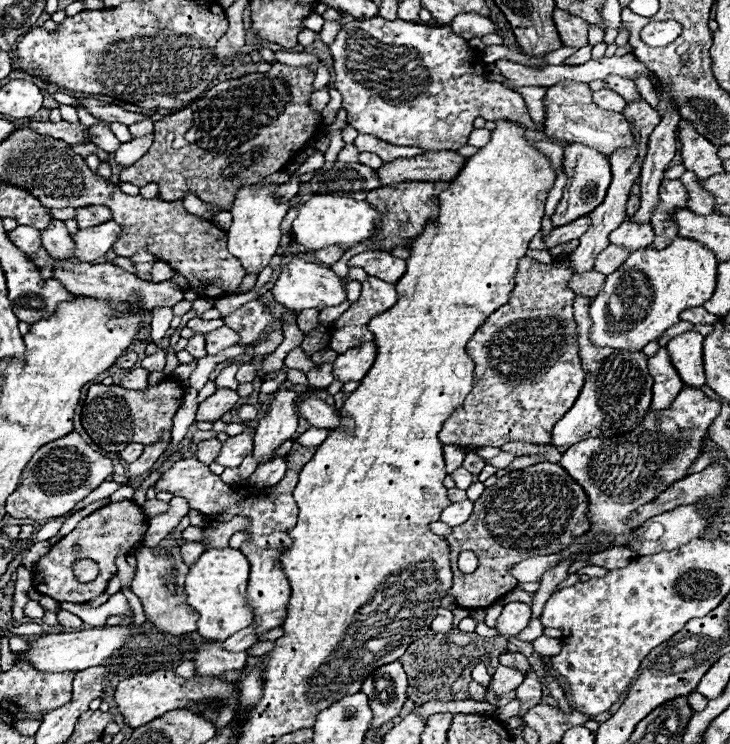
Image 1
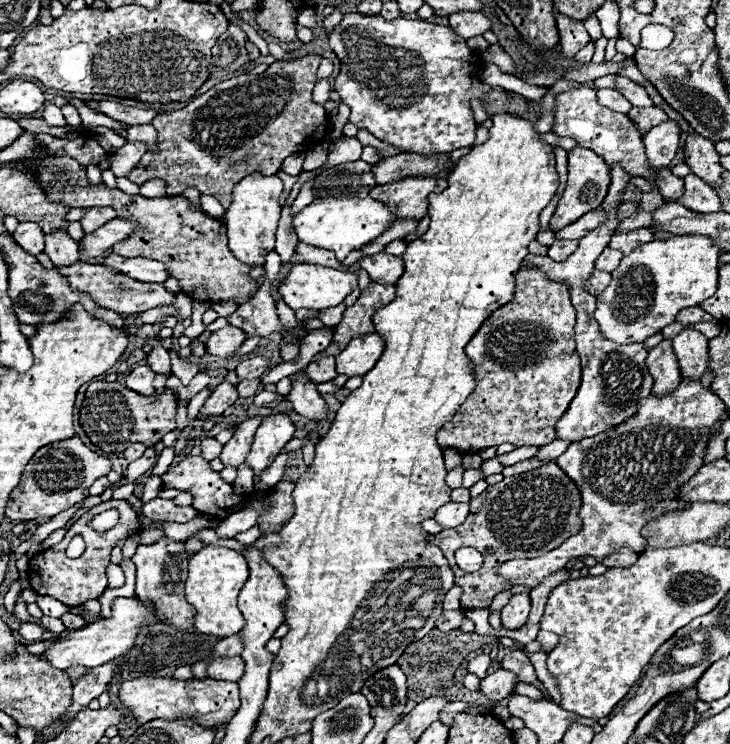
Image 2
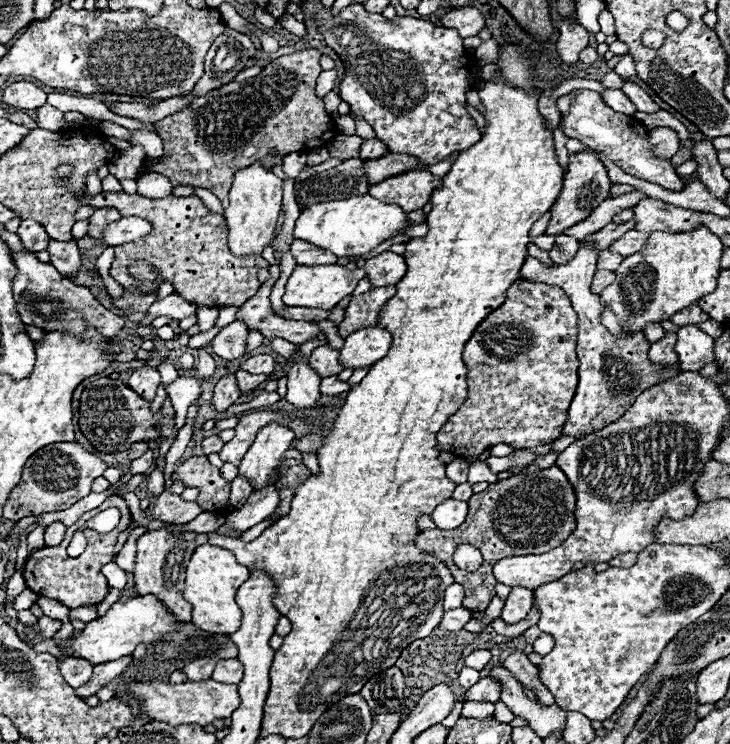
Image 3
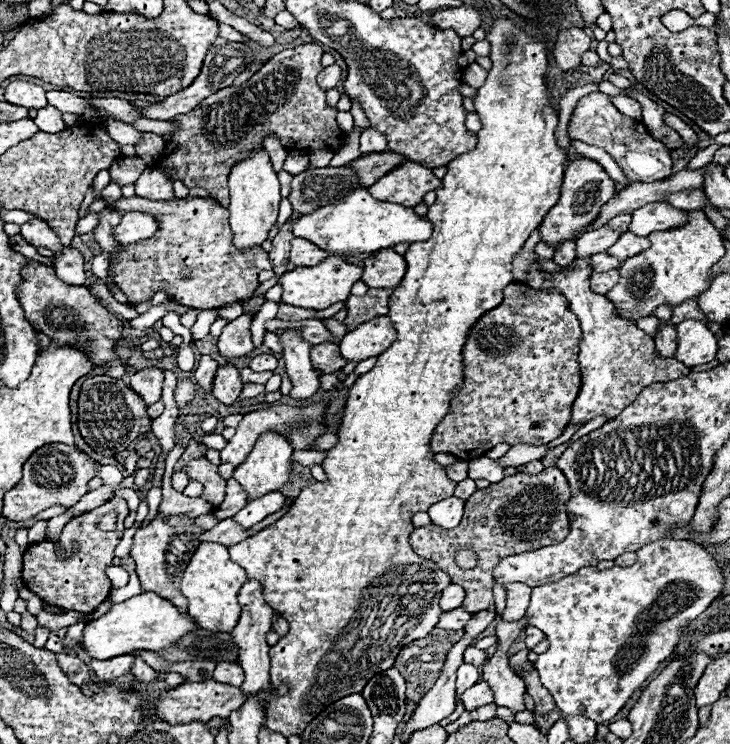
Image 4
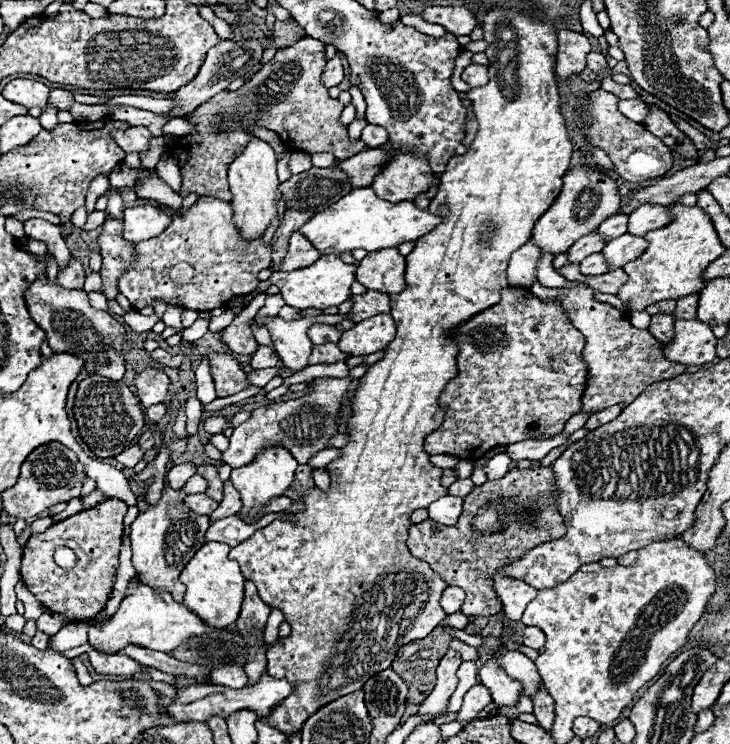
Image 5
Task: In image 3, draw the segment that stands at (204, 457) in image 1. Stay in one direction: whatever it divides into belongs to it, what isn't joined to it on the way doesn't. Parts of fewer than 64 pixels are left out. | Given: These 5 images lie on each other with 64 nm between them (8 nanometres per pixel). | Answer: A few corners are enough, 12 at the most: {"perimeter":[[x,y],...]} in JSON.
{"perimeter":[[208,436],[202,440],[204,456],[220,452],[224,442],[218,436]]}

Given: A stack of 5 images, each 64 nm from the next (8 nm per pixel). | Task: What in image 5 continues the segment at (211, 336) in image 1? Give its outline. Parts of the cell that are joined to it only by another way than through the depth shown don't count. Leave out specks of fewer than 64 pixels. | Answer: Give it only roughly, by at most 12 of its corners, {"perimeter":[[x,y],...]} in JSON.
{"perimeter":[[258,294],[224,328],[228,352],[256,352],[250,322],[266,300]]}

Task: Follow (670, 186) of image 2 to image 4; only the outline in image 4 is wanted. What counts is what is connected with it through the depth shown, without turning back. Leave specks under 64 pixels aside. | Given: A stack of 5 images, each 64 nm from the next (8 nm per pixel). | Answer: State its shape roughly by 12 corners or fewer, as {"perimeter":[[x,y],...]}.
{"perimeter":[[602,92],[578,100],[572,140],[604,148],[632,182],[674,174],[670,152]]}

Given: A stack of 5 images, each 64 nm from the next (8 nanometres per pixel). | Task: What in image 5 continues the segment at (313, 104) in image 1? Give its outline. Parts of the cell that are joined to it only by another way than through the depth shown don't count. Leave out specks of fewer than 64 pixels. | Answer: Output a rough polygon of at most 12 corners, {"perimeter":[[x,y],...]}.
{"perimeter":[[340,52],[326,64],[322,84],[338,86],[344,78]]}

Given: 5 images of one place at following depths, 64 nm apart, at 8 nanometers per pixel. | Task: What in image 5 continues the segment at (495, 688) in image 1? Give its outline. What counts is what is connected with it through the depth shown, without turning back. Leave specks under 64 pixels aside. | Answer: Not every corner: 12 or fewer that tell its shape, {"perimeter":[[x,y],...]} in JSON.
{"perimeter":[[472,686],[464,696],[458,722],[476,720],[492,702],[486,686]]}

